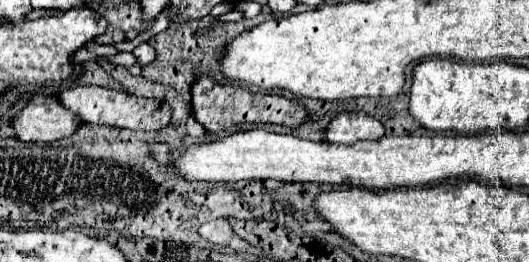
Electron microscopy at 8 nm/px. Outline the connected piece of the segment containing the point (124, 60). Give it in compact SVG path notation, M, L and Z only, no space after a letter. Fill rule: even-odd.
M119 52L110 58L105 58L106 60L110 61L113 66L124 66L129 67L135 64L135 56L132 52Z

